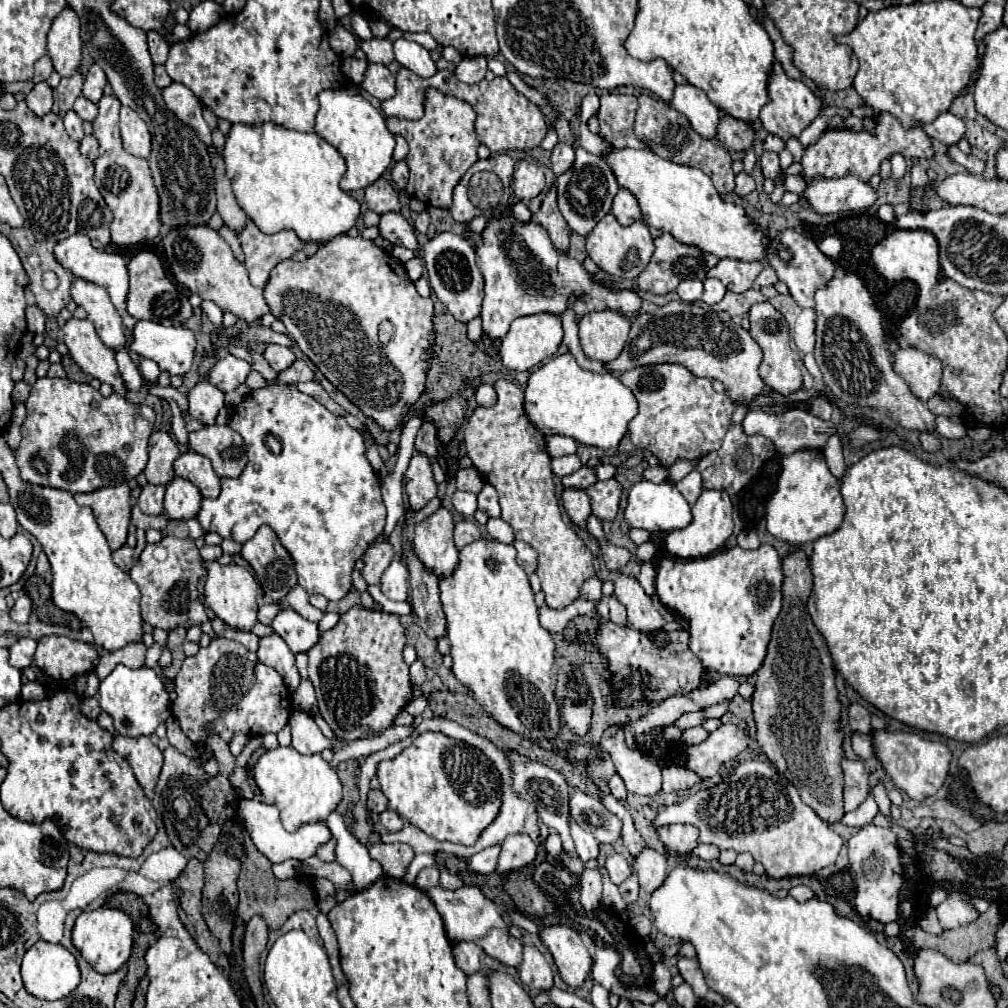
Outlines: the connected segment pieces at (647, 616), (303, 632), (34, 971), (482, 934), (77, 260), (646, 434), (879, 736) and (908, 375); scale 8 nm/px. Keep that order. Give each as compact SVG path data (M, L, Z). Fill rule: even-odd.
M619 573L615 577L613 597L627 609L627 625L641 633L659 633L665 627L665 619L655 609L651 597L643 591L639 581L631 575Z
M293 609L281 611L271 621L271 627L273 627L275 633L279 633L283 637L283 641L289 645L289 649L295 655L297 653L307 653L321 637L317 623L311 623L311 621L303 619Z
M37 941L25 953L23 963L21 963L21 975L23 975L27 993L31 993L39 999L49 999L49 1001L67 997L81 983L81 971L79 971L79 965L77 965L77 959L73 957L73 953L69 953L63 945L51 945L47 941Z
M437 885L437 887L427 889L425 893L433 901L439 915L443 917L445 931L451 941L473 941L489 957L497 959L499 963L519 967L519 963L523 959L523 945L519 939L515 939L509 933L507 923L503 921L503 917L497 911L497 905L491 899L487 899L479 887L461 887L455 891L449 891L449 889L443 889L441 885Z
M77 233L77 235L71 235L71 237L67 237L65 241L57 243L57 247L55 247L55 259L57 259L67 271L71 271L73 275L77 275L77 277L81 277L81 279L85 279L85 281L91 281L91 283L95 283L95 285L105 287L107 293L109 293L109 297L111 297L111 303L113 303L115 309L119 311L119 315L121 315L121 319L123 319L123 325L125 325L127 329L131 329L131 327L137 323L137 319L131 317L131 315L125 311L125 295L127 295L127 287L129 287L129 271L127 271L125 259L123 259L121 255L97 251L97 249L93 249L93 245L91 245L91 241L87 239L87 235L79 235L79 233Z
M675 363L635 367L619 373L619 379L639 401L639 413L629 423L631 441L649 449L663 465L675 459L699 459L721 447L735 403L725 393L715 393L711 379L695 377L687 367Z
M871 731L875 757L881 761L883 771L891 777L893 785L907 793L911 799L925 799L935 795L941 785L945 783L945 777L949 773L951 763L951 751L941 741L929 741L909 731ZM911 765L911 767L909 767Z
M899 349L895 353L895 371L911 387L911 393L927 403L941 387L941 361L919 351L919 349Z

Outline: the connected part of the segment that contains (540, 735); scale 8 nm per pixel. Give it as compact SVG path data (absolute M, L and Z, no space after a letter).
M491 539L469 543L459 553L457 569L441 577L441 603L447 615L447 637L451 641L453 673L473 691L477 703L503 727L529 737L533 743L553 741L559 733L559 709L551 691L551 667L555 659L555 643L549 631L539 625L539 611L535 609L533 591L527 573L517 563L513 545Z

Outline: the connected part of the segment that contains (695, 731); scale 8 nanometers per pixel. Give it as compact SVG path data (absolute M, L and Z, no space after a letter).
M699 725L699 727L691 727L691 729L687 729L687 731L683 731L683 735L681 735L681 745L685 745L685 747L691 747L691 745L695 745L695 743L703 743L703 739L707 739L707 731Z

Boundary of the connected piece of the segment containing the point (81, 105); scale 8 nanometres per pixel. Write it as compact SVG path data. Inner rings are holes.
M83 95L77 97L73 109L75 109L75 113L77 113L83 121L93 121L93 119L97 117L97 111L99 111L99 107L97 107L95 103L91 103L89 99L85 99Z

